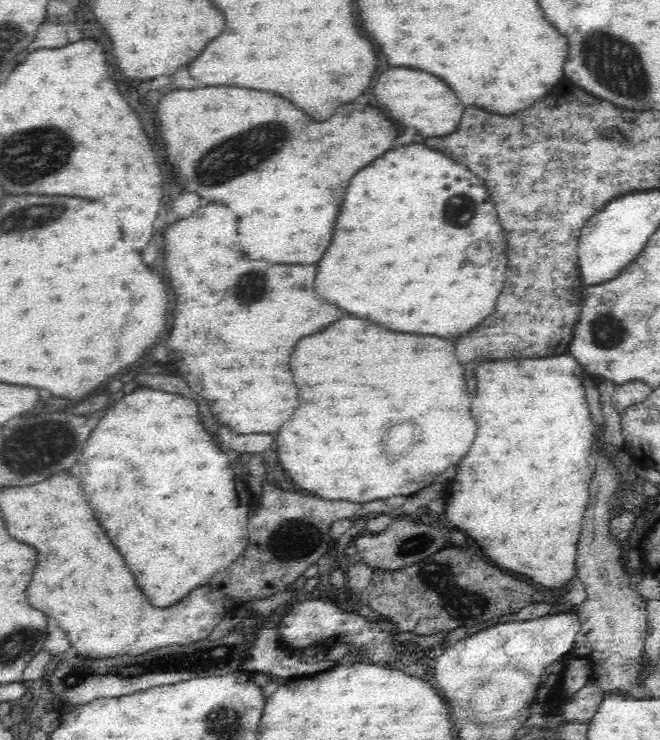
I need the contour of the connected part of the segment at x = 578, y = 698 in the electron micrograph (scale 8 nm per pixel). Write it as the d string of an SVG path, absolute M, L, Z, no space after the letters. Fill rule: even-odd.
M584 685L578 692L573 694L572 700L562 703L563 717L569 722L588 723L598 708L603 694L603 690L596 685Z

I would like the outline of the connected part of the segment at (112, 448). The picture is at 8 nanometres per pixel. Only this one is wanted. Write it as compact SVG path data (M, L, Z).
M142 388L124 396L90 434L82 458L74 466L74 476L98 522L102 522L108 538L126 558L152 606L174 606L188 592L210 582L216 572L228 568L246 548L248 506L252 503L244 497L230 462L226 452L216 448L204 432L200 418L196 418L196 404L162 390Z

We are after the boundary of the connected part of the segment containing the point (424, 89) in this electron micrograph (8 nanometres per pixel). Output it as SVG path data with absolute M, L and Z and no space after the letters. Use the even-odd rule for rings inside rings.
M392 68L384 72L374 86L374 96L378 100L378 106L386 110L390 118L398 120L402 126L416 128L418 134L426 138L446 136L450 130L456 130L464 112L464 104L458 102L456 94L442 80L418 70Z

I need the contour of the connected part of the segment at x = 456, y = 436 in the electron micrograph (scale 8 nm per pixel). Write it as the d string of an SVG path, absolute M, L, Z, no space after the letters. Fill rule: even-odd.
M340 318L338 322L326 326L324 330L312 334L312 336L306 336L302 338L294 352L292 352L292 358L290 358L290 368L294 372L294 380L296 380L296 386L298 386L298 398L300 398L300 406L298 410L294 412L294 416L280 428L278 432L278 438L275 440L275 450L278 456L280 464L282 464L284 470L288 472L288 476L304 490L308 490L312 494L322 497L324 500L331 501L350 501L355 503L372 502L373 500L384 500L390 498L390 496L410 496L416 493L416 490L422 490L428 484L434 482L434 478L438 474L442 474L444 470L448 470L450 466L458 464L474 436L476 436L476 424L470 416L470 396L468 396L468 390L466 390L466 380L464 380L464 366L456 360L454 356L454 342L450 340L444 340L444 338L434 338L434 336L420 336L420 334L396 334L396 332L388 332L388 330L380 330L378 326L374 326L372 322L368 320L360 320L360 318ZM406 420L414 420L414 424L420 428L418 430L418 436L420 440L414 444L412 448L412 456L414 456L414 468L410 468L410 458L412 456L404 456L392 464L388 464L388 458L386 458L386 450L384 450L384 436L388 434L390 426L394 424L400 424L400 422L406 422Z

